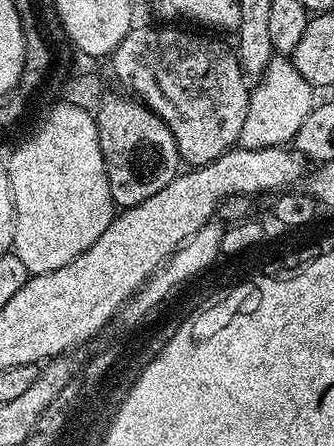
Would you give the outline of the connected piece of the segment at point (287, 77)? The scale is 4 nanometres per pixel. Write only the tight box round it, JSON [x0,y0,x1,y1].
[238,56,316,150]

